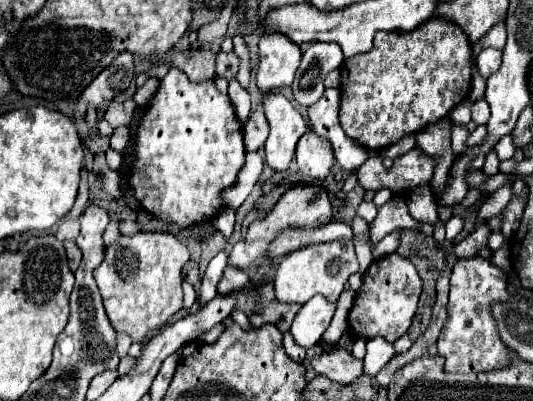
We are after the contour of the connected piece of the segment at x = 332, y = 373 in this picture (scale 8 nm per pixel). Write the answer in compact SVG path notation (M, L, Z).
M332 348L328 352L322 352L312 360L312 368L318 374L340 384L348 384L356 380L360 372L364 372L362 360L352 358L352 354L346 348Z

